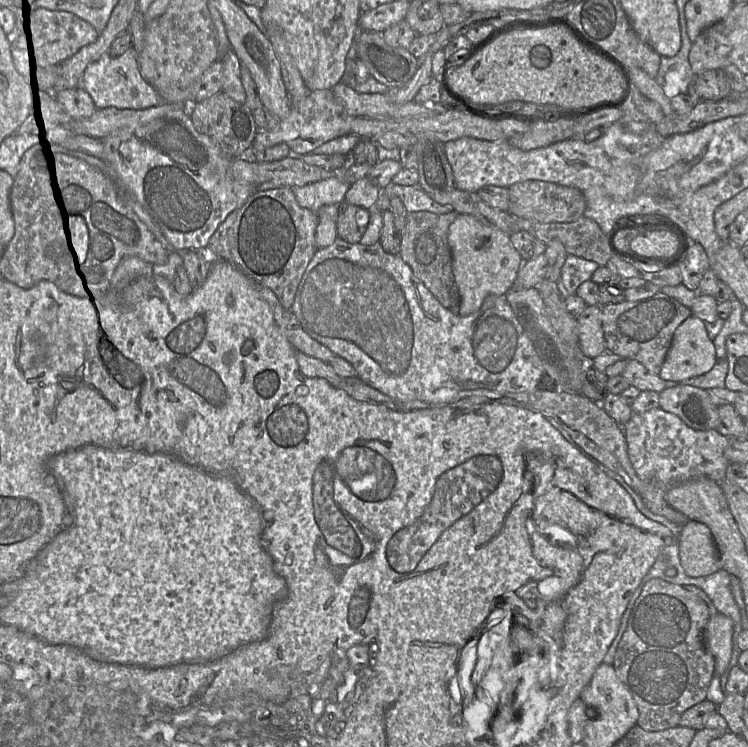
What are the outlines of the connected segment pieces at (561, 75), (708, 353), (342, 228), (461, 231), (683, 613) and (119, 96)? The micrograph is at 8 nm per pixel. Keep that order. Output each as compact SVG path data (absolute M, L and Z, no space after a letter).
M550 26L542 29L518 28L509 33L501 35L488 46L479 51L465 65L452 70L447 76L447 81L455 92L463 95L477 106L495 108L498 104L502 104L507 101L522 101L524 103L555 106L558 109L554 111L563 111L567 113L576 113L598 104L615 102L625 92L625 81L619 69L612 62L609 62L589 52L587 49L581 46L571 30L564 26Z
M691 315L675 330L659 377L680 382L709 372L717 362L705 322Z
M347 203L339 204L337 235L344 241L359 243L369 223L370 210Z
M460 214L449 227L448 242L460 294L460 316L477 311L488 296L505 296L512 288L524 260L513 247L510 236L484 225L474 216Z
M652 578L641 590L630 612L627 628L614 655L613 667L634 699L639 716L637 725L647 731L662 731L680 726L681 715L704 701L715 674L715 661L708 650L704 631L710 613L706 603L682 585Z
M132 47L123 55L106 53L90 65L84 73L82 86L90 93L97 109L116 107L123 109L146 109L163 102L157 90L142 74L138 51Z

